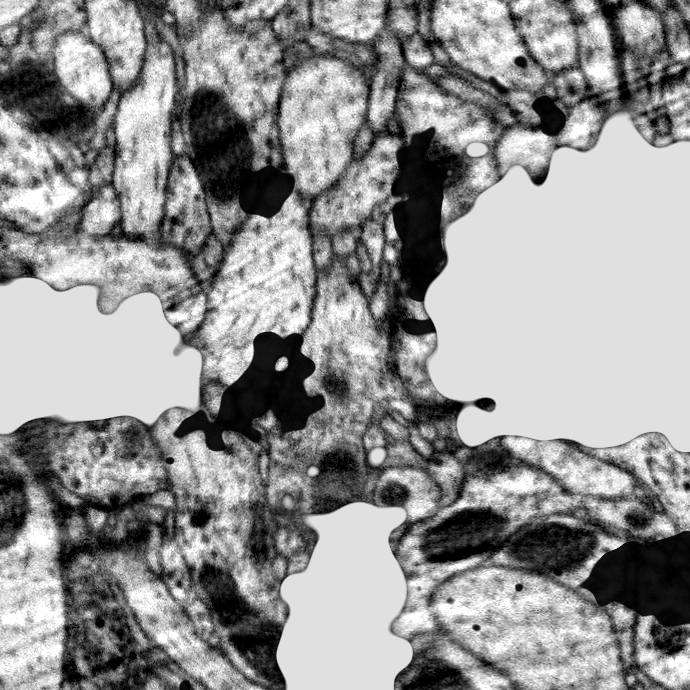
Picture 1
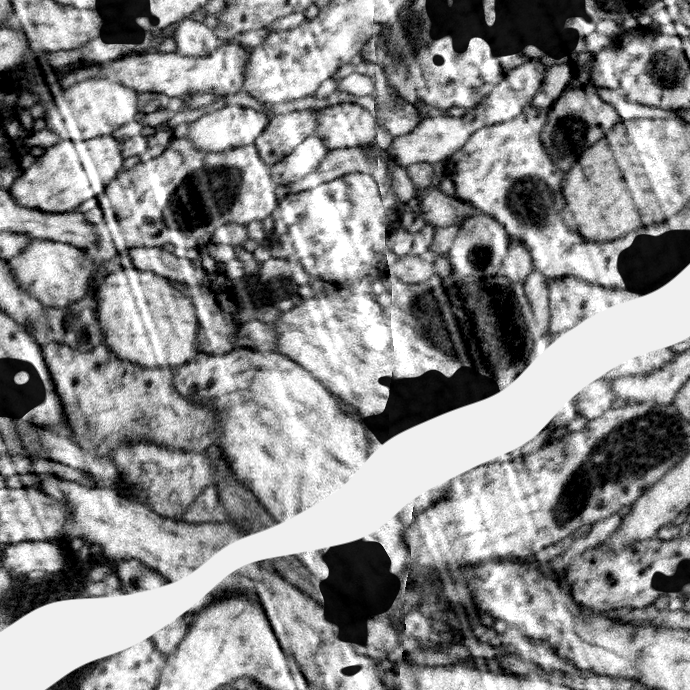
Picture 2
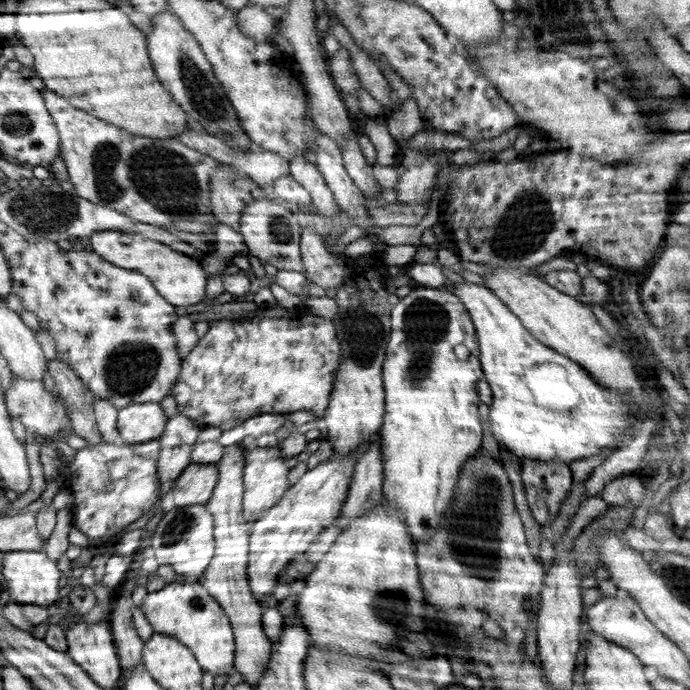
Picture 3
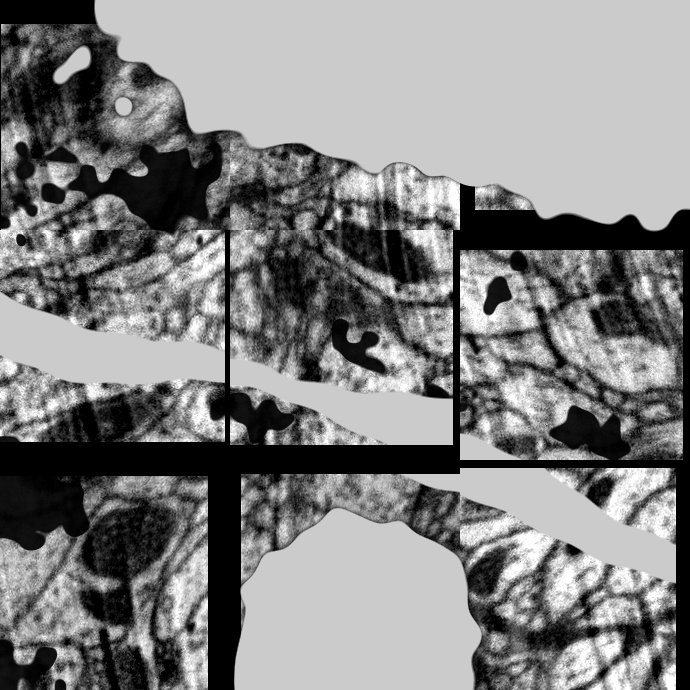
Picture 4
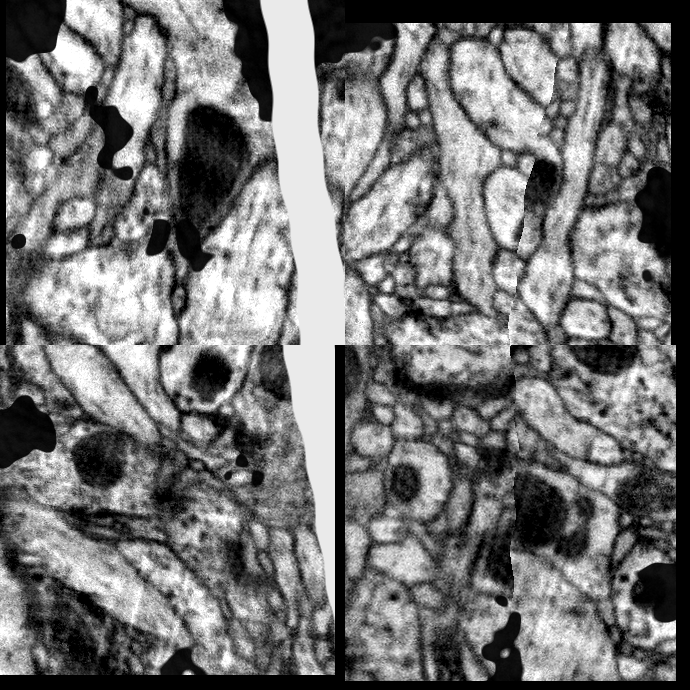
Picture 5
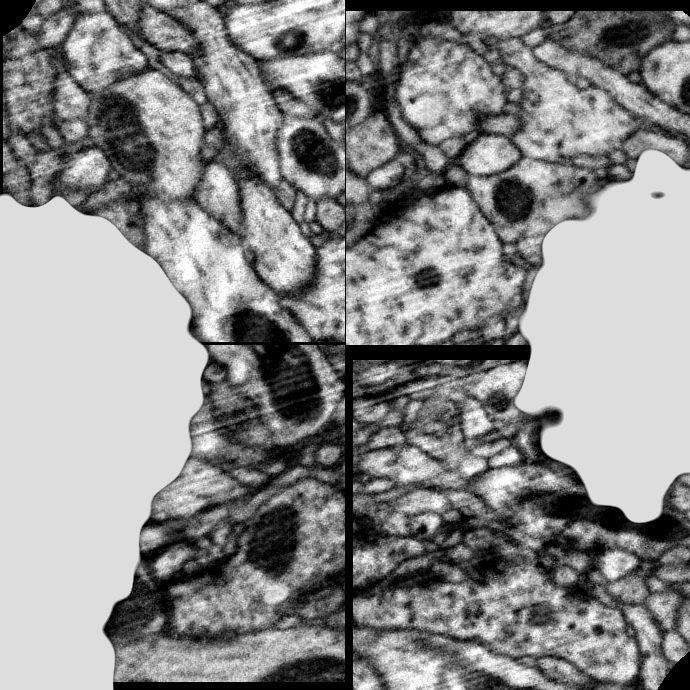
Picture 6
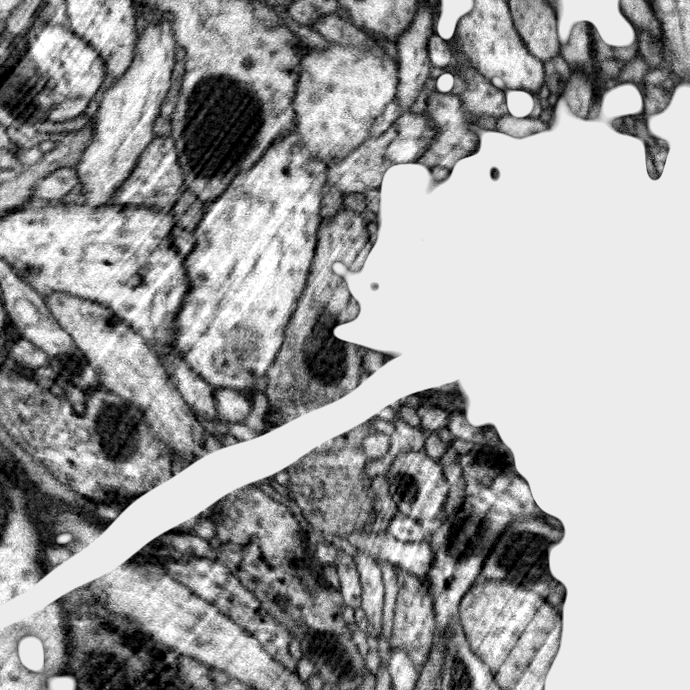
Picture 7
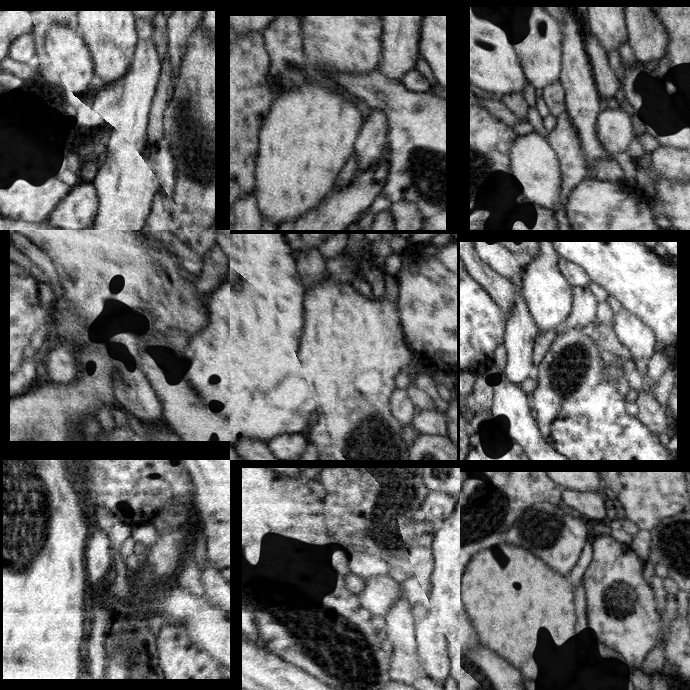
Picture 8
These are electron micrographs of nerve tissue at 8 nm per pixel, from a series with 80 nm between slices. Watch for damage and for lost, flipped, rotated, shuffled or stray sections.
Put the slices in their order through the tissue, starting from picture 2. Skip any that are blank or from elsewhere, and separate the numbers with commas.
2, 8, 1, 7, 5, 3, 4, 6

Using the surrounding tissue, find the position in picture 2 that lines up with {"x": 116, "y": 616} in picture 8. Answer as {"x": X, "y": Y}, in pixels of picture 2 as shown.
{"x": 555, "y": 646}

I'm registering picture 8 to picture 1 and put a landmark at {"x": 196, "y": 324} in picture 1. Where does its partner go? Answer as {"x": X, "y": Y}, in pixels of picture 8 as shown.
{"x": 209, "y": 331}

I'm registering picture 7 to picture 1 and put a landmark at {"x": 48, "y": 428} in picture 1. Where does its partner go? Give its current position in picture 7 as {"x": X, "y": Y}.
{"x": 28, "y": 409}

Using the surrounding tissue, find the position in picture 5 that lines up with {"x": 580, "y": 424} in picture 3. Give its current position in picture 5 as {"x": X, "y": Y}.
{"x": 101, "y": 280}

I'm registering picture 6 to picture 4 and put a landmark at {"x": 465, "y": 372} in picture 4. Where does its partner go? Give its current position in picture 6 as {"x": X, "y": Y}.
{"x": 287, "y": 239}

